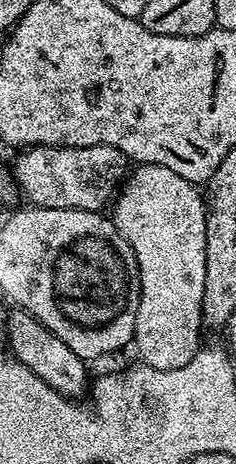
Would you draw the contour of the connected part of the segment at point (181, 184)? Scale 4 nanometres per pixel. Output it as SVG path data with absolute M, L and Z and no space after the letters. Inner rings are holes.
M144 163L135 166L127 174L120 190L117 192L116 198L113 200L113 207L112 218L116 229L120 233L120 237L124 237L124 241L130 246L138 262L136 268L138 276L138 308L136 309L136 325L134 326L132 347L138 350L139 357L143 359L141 362L146 367L151 367L155 371L180 369L180 365L188 365L188 361L192 361L192 357L196 357L196 353L200 349L198 338L201 337L202 331L204 332L202 302L204 301L204 273L206 272L206 205L203 192L195 184L188 182L184 177L180 177L180 173L172 173L172 169L164 169L160 165Z

